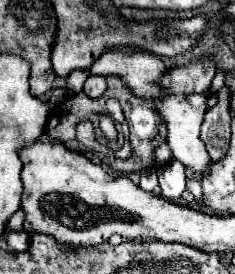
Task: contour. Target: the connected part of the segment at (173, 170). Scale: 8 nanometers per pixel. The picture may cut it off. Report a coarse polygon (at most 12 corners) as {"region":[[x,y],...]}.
{"region":[[180,161],[158,167],[162,197],[176,201],[186,189]]}

